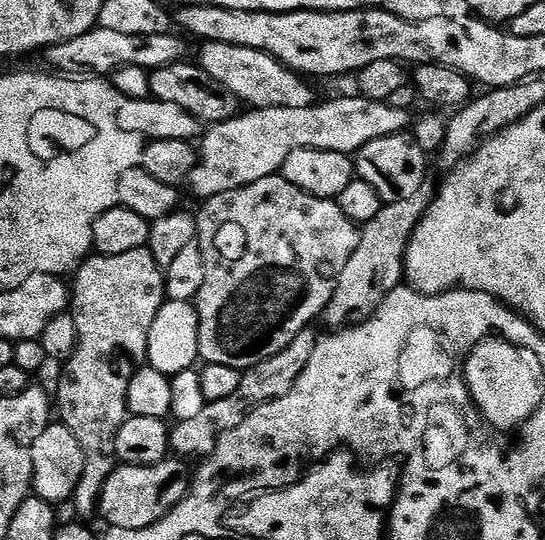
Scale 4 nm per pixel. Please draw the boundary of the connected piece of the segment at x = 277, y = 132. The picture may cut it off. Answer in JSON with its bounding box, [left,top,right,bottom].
[187,96,411,200]

